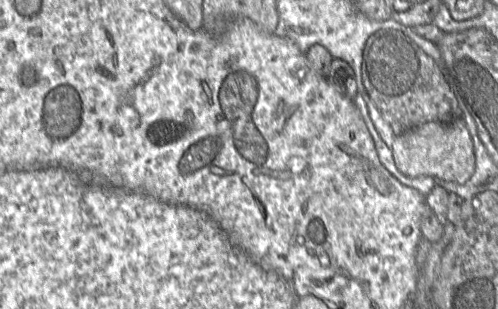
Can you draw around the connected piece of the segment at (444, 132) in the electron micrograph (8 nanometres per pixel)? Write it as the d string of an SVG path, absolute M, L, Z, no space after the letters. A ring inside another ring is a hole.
M463 118L445 124L426 122L395 136L391 147L398 170L407 177L431 176L464 184L475 171L473 142Z

